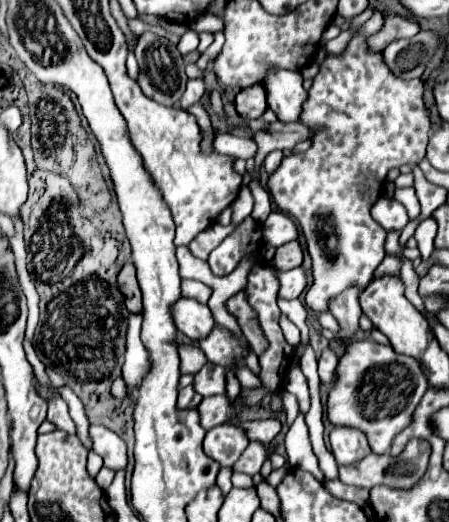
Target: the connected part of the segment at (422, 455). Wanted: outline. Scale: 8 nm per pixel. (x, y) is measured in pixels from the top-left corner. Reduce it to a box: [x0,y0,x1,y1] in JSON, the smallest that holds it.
[340,440,430,490]

